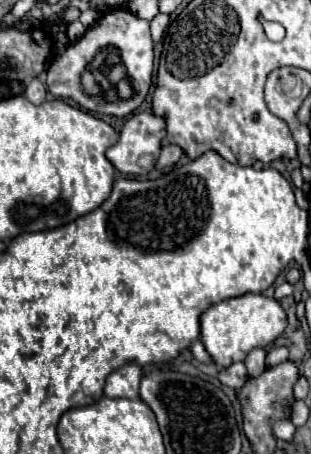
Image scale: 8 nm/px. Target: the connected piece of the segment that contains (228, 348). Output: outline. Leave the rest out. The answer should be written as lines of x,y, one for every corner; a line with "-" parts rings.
247,293
241,297
225,299
211,305
201,313
201,341
211,361
219,367
229,367
235,361
245,361
247,353
273,343
287,327
287,315
279,301
263,297
259,293

